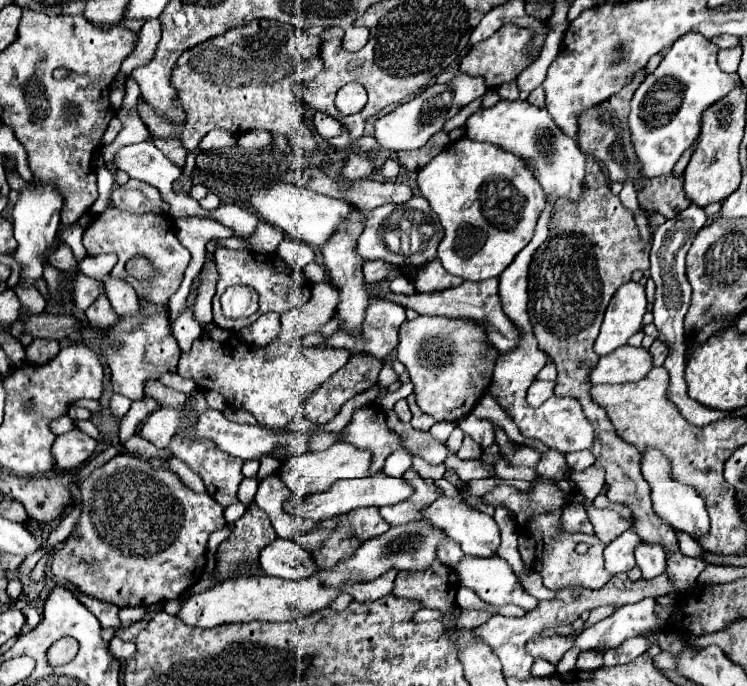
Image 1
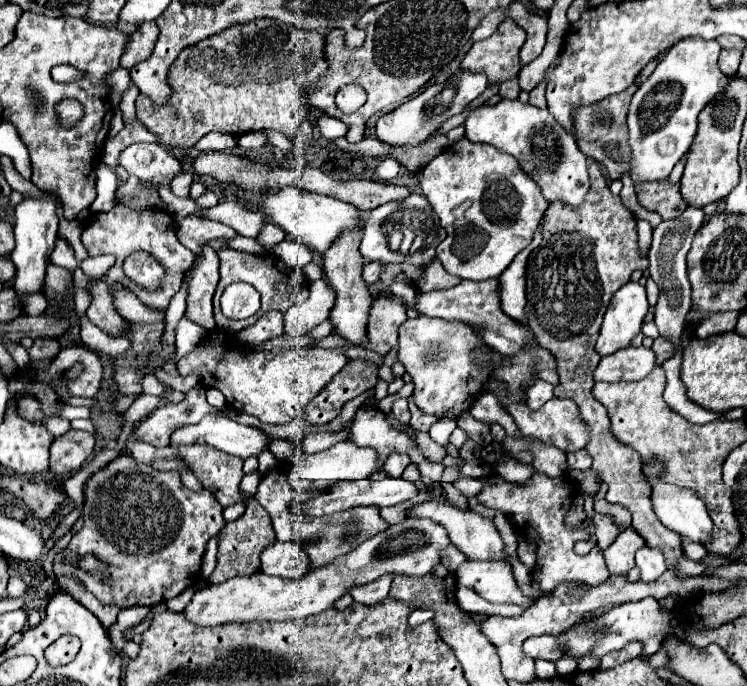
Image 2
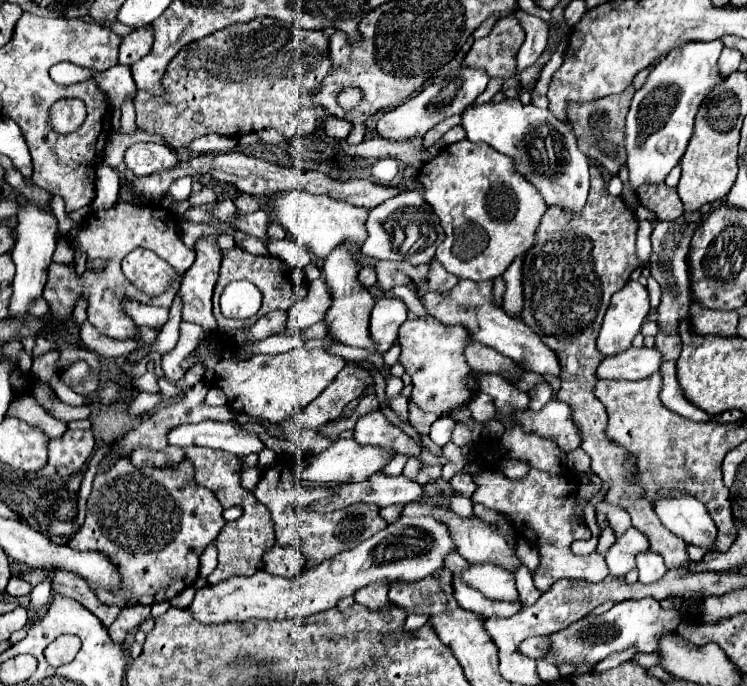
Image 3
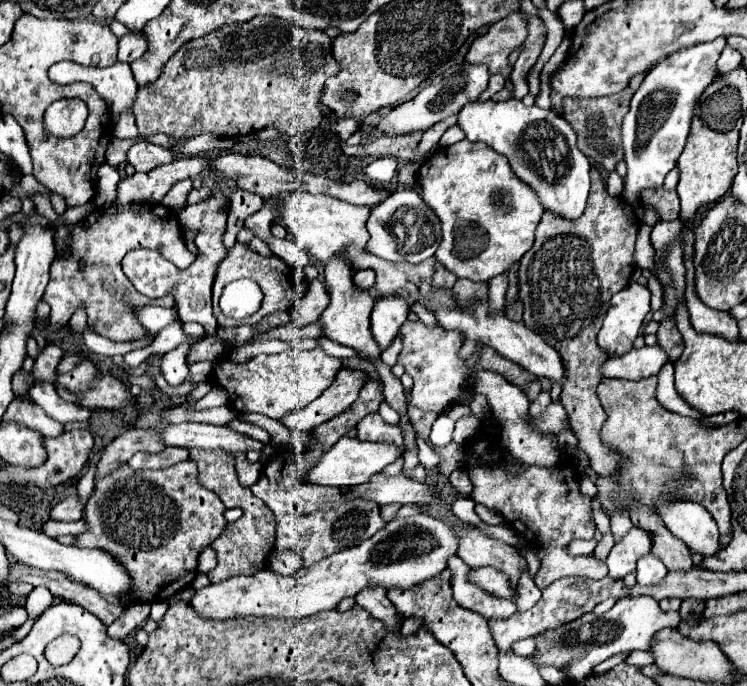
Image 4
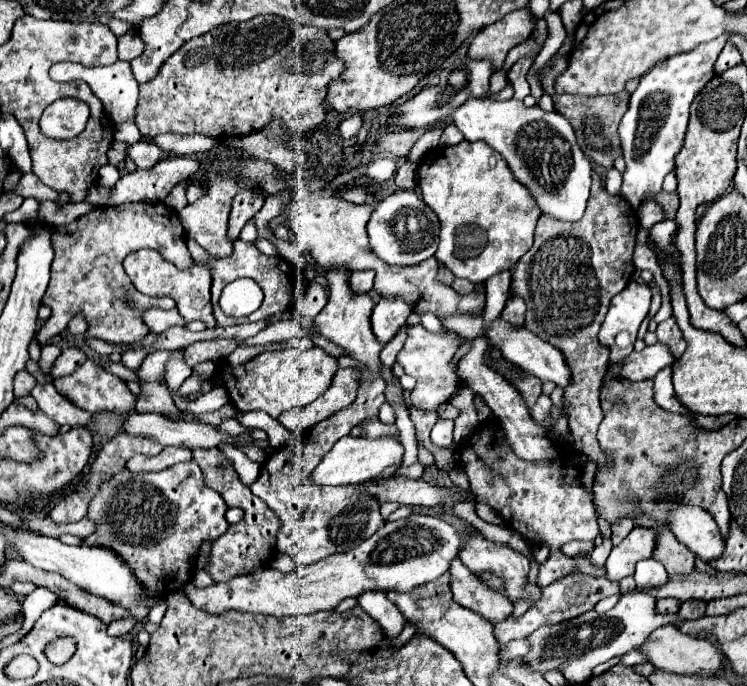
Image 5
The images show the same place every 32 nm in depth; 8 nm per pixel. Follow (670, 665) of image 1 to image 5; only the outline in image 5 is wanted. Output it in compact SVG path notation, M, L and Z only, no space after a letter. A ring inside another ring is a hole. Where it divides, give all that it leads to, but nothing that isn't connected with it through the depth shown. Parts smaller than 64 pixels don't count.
M632 650L621 657L620 663L626 666L648 662L647 658L638 650Z

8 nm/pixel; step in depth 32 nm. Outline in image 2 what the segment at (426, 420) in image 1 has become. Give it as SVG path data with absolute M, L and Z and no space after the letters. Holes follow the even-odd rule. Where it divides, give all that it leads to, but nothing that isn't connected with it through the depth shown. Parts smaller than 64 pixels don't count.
M408 398L410 402L410 412L412 412L412 418L410 418L410 426L418 432L428 432L430 426L436 422L436 416L432 414L426 414L426 412L420 412L420 408L414 404L412 398Z

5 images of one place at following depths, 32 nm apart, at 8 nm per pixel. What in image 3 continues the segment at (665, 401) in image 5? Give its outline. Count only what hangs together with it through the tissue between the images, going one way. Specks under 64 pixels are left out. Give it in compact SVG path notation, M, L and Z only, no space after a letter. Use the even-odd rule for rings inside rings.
M676 360L664 362L662 368L660 368L660 372L662 372L660 400L662 400L662 404L664 404L668 410L672 410L672 412L676 412L676 414L680 414L680 416L684 416L684 418L688 418L688 420L694 420L694 422L708 422L708 420L712 418L710 414L706 414L706 412L702 412L700 408L692 406L692 404L684 398L682 390L678 388L678 382L676 382Z

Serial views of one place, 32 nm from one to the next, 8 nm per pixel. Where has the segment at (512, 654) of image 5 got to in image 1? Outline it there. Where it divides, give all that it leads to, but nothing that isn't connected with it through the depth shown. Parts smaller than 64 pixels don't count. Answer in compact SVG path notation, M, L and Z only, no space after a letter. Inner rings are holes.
M550 636L550 638L534 638L526 644L526 652L532 654L534 658L544 658L550 662L558 662L566 650L572 648L570 636Z

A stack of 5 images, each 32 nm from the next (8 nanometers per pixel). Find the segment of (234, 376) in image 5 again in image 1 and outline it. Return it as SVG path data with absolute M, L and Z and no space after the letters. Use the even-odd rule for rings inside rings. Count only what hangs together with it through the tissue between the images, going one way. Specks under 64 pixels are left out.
M318 282L312 286L312 298L282 314L282 332L278 338L264 348L248 346L236 338L236 334L218 328L216 324L204 326L204 336L192 344L190 352L180 356L178 374L188 378L188 374L196 380L200 390L216 390L220 392L228 406L250 412L260 426L268 428L284 428L292 422L306 400L318 390L332 374L336 374L350 358L346 350L332 348L302 348L298 342L326 324L332 318L332 312L338 304L338 294L328 282Z

